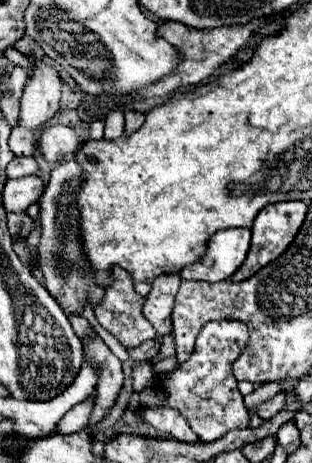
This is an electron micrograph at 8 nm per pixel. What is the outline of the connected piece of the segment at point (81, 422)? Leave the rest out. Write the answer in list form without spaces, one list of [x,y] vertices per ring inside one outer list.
[[[94,396],[86,398],[78,406],[74,406],[70,412],[66,412],[58,424],[58,432],[62,432],[62,434],[80,432],[88,424],[88,418],[92,414],[92,406],[94,406]]]

